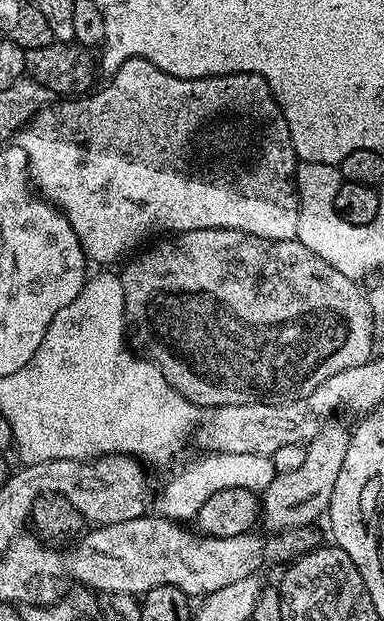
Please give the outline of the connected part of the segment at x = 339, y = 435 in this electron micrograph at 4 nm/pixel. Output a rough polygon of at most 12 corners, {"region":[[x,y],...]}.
{"region":[[331,422],[260,496],[270,530],[310,526],[330,507],[350,432]]}

